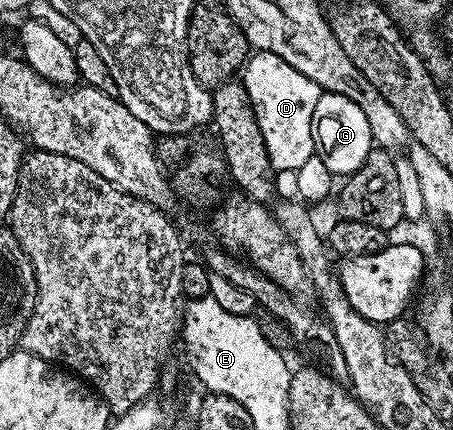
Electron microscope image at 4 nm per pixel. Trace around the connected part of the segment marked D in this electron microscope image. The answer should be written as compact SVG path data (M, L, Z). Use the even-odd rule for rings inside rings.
M255 50L247 58L244 70L240 75L240 82L246 87L246 92L250 98L250 107L260 125L260 133L264 137L264 145L270 158L271 168L275 172L293 173L298 171L300 165L304 165L304 161L308 161L308 157L315 154L312 117L316 109L316 101L324 94L323 90L318 87L315 81L310 81L303 73L297 72L292 65L288 65L276 53L259 50Z

